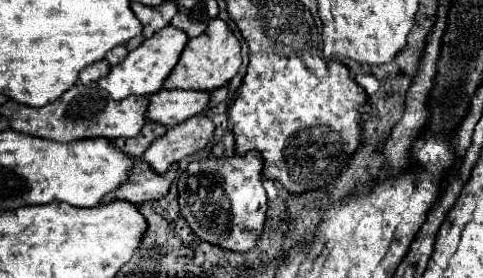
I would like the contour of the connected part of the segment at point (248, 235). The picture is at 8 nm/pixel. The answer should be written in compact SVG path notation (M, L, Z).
M258 151L234 157L208 157L190 163L178 177L180 213L192 231L222 249L246 253L262 233L266 221L266 191L262 187L262 159Z

